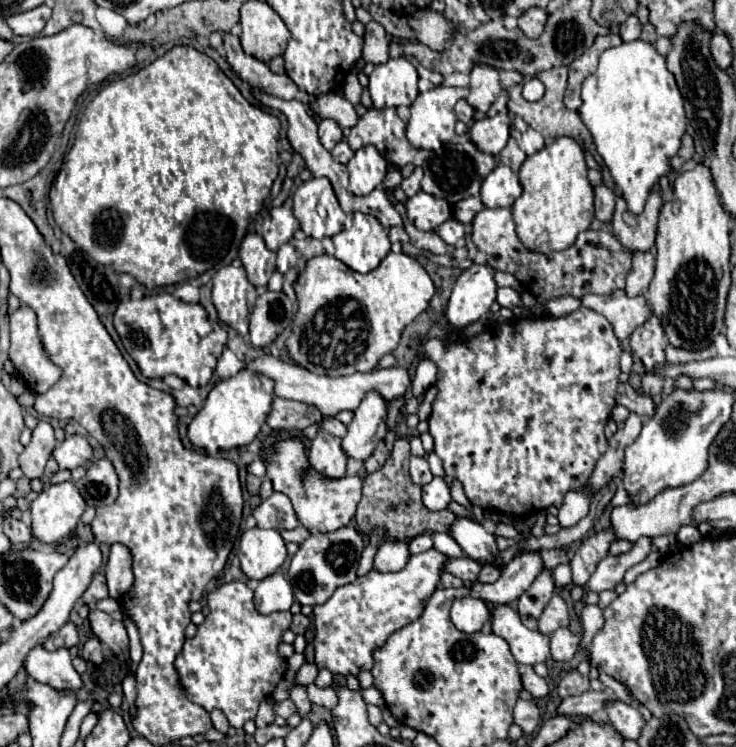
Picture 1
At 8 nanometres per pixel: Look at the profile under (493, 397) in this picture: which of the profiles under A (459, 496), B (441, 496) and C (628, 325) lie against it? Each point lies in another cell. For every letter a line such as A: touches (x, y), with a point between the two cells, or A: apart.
A: touches (462, 487)
B: touches (445, 480)
C: touches (607, 322)

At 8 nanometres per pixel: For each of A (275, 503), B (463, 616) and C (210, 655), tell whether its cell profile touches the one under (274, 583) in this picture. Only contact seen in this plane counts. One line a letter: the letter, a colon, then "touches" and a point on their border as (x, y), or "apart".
A: apart
B: apart
C: touches (263, 613)

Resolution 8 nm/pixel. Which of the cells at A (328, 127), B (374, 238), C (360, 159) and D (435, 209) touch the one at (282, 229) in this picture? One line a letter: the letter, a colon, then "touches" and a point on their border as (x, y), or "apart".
A: apart
B: apart
C: apart
D: apart

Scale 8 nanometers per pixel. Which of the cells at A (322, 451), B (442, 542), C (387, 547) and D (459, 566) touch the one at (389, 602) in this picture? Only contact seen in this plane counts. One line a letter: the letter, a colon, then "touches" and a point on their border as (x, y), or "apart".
A: apart
B: touches (440, 551)
C: touches (393, 571)
D: touches (442, 564)

